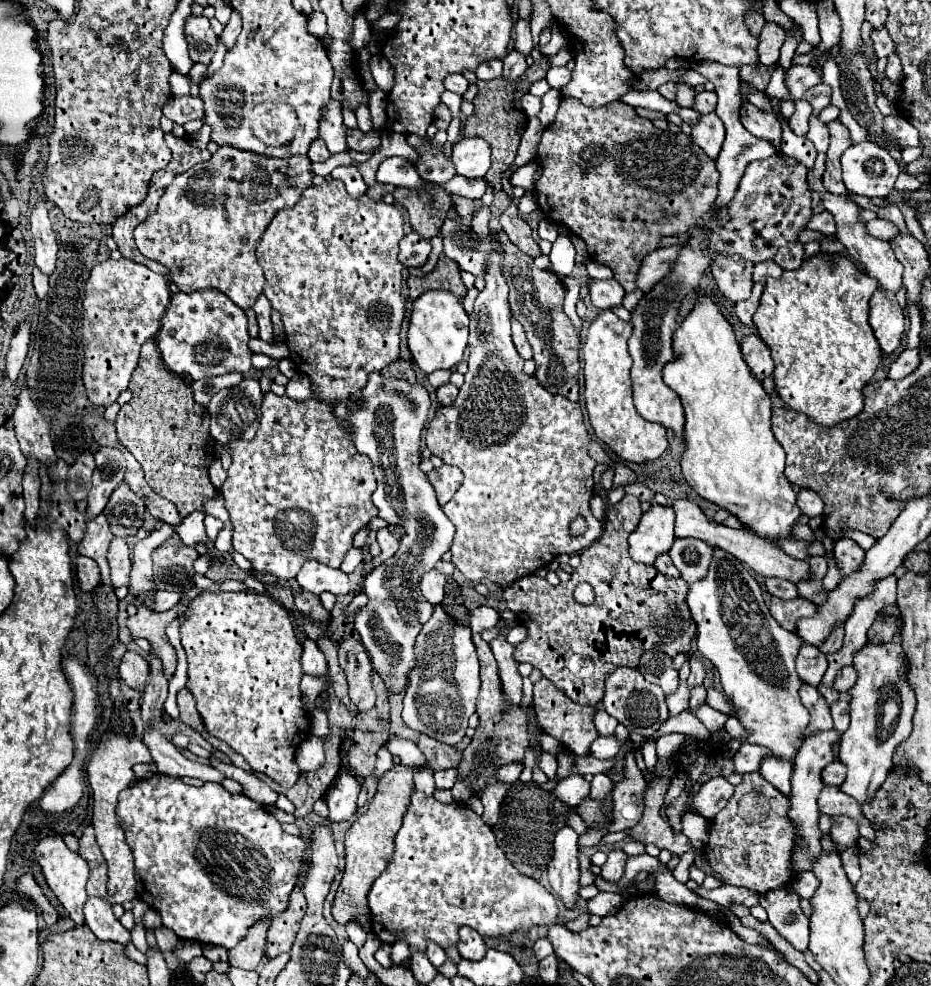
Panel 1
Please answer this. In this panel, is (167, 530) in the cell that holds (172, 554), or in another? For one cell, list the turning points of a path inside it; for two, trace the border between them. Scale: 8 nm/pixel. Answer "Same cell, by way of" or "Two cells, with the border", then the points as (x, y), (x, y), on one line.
Two cells, with the border (153, 586), (153, 551), (155, 551), (157, 547), (164, 545), (166, 542), (173, 541)

